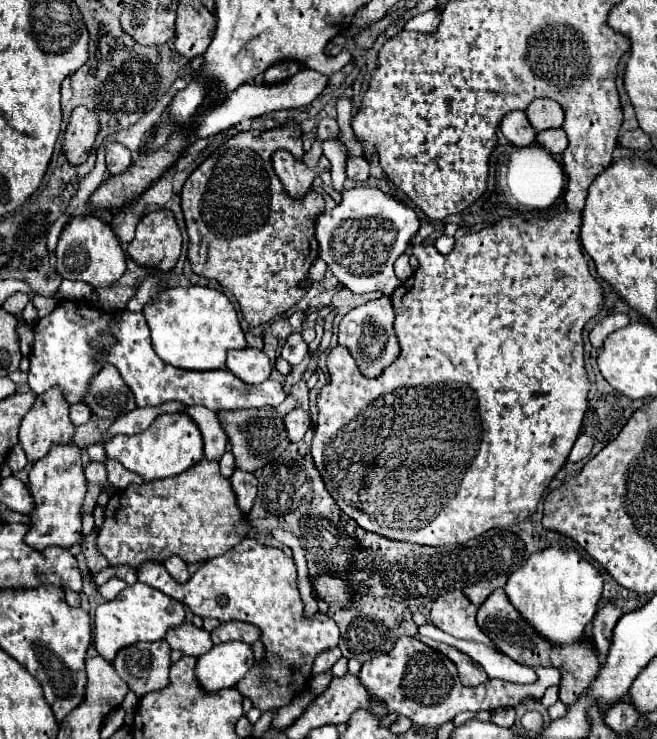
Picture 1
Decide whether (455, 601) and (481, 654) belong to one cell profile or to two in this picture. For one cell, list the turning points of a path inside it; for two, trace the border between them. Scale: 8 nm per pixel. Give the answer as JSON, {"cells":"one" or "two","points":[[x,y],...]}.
{"cells":"two","points":[[431,623],[436,628],[439,628],[442,632],[452,635],[454,638],[482,643],[484,646],[496,648]]}

